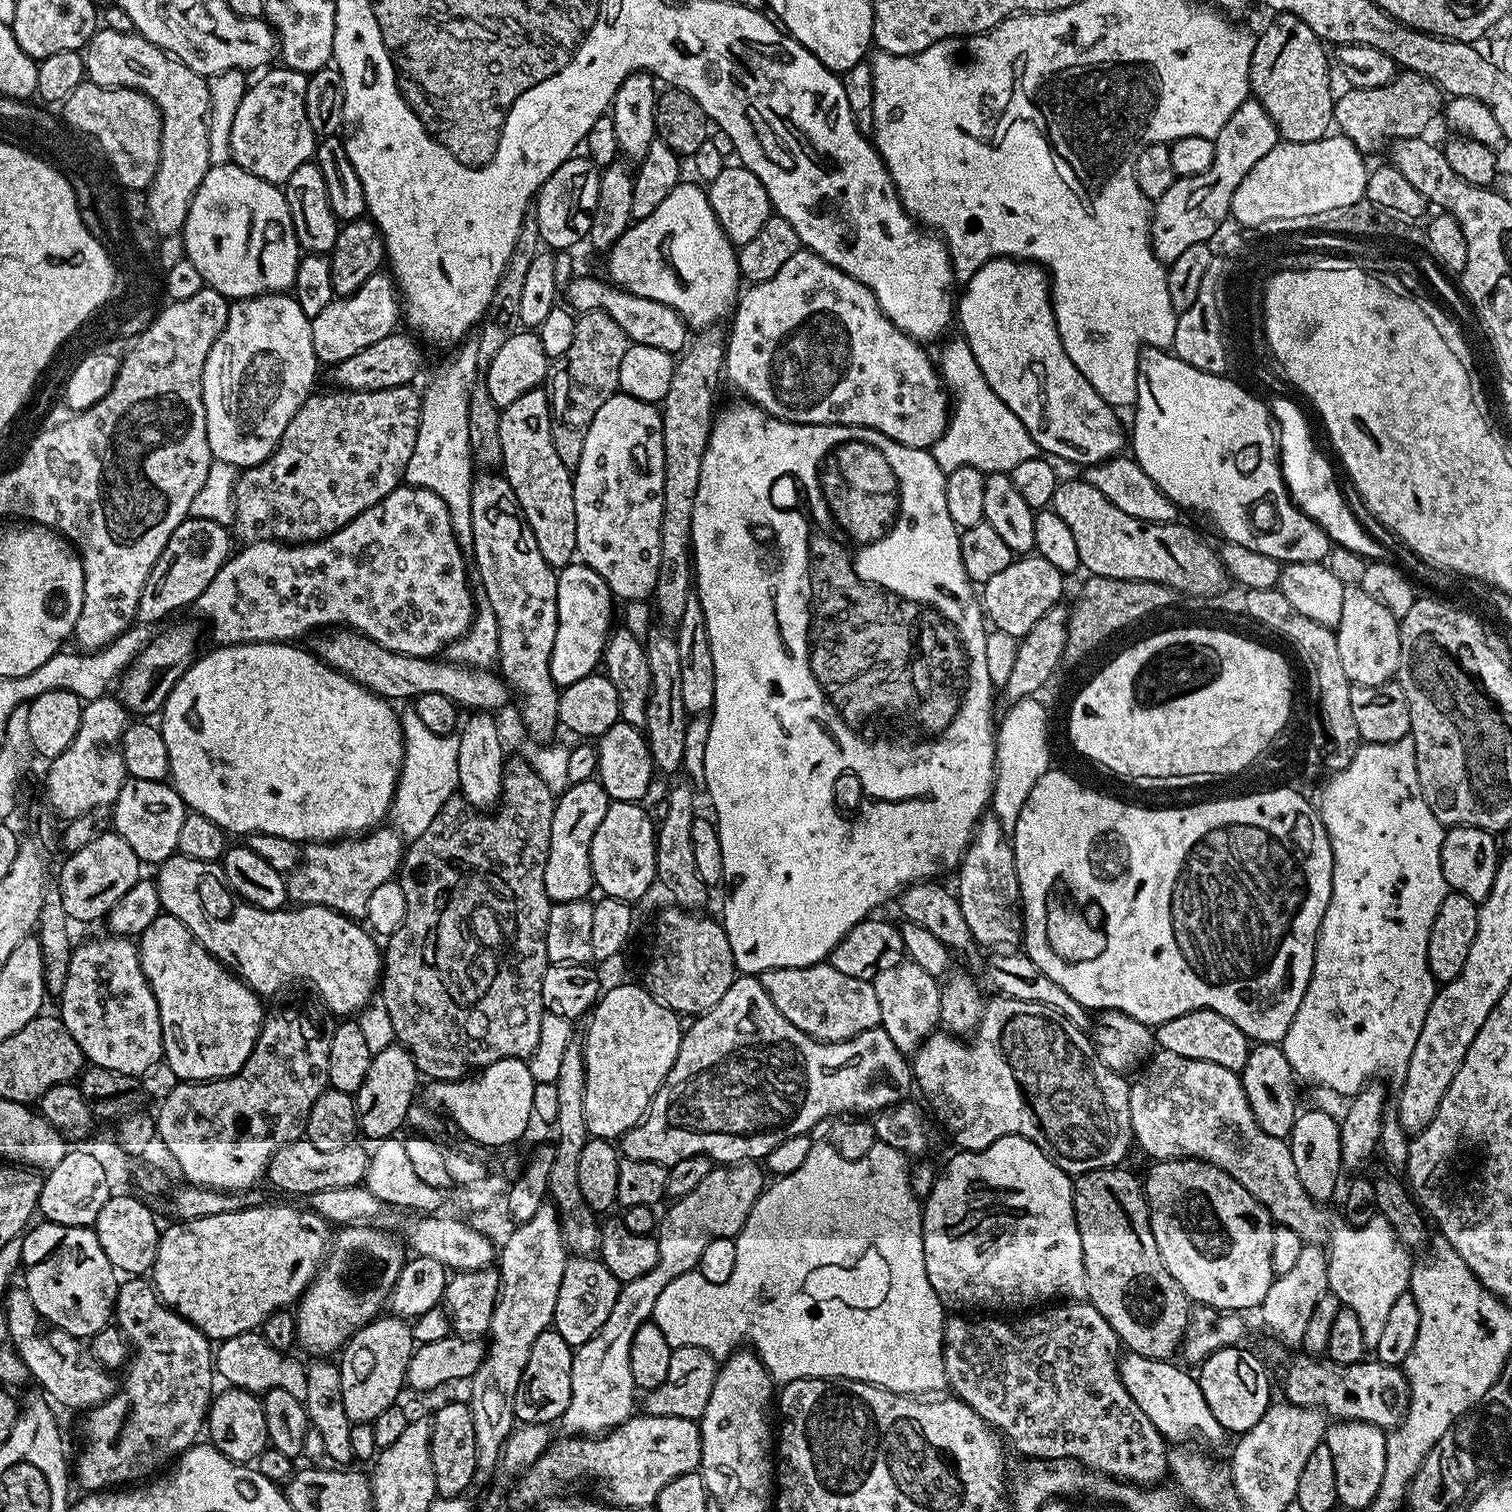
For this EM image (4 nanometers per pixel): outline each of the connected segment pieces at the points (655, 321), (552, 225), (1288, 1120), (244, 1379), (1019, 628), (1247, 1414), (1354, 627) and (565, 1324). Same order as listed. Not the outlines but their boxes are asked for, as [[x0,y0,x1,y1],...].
[[566,275,689,354],[534,158,601,250],[1238,1043,1298,1140],[214,1331,306,1398],[982,554,1065,638],[1198,1346,1273,1434],[1334,586,1400,686],[553,1254,621,1348]]

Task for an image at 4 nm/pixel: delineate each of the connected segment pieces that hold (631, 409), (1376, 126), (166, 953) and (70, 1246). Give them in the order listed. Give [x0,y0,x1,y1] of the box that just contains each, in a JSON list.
[[572,394,664,601],[1334,70,1444,154],[138,914,266,1082],[22,1222,118,1338]]

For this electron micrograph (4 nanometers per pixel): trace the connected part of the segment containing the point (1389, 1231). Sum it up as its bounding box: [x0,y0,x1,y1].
[1326,1214,1414,1350]

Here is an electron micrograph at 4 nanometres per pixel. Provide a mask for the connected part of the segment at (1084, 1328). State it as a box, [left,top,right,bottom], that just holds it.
[944,1302,1170,1486]

